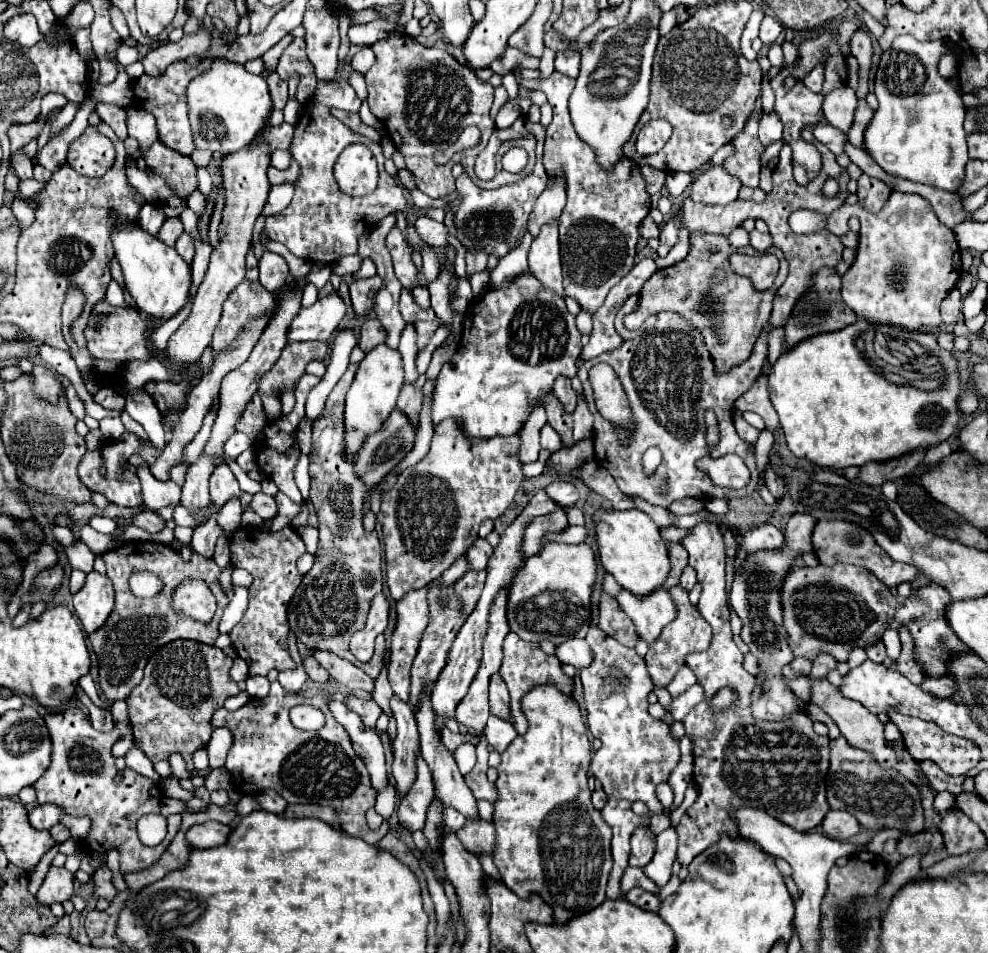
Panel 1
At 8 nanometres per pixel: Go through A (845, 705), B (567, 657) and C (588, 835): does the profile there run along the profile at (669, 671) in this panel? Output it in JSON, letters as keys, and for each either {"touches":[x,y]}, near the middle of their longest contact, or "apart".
{"A":"apart","B":"apart","C":"apart"}

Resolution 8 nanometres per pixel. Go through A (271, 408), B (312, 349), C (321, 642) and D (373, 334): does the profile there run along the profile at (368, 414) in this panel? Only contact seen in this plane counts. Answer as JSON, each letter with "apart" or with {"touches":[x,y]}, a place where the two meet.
{"A":"apart","B":"apart","C":{"touches":[343,414]},"D":{"touches":[374,346]}}

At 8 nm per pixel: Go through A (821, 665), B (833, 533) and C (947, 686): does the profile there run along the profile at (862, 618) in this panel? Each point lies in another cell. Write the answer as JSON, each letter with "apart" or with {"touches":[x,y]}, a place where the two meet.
{"A":{"touches":[828,653]},"B":{"touches":[860,567]},"C":{"touches":[934,676]}}

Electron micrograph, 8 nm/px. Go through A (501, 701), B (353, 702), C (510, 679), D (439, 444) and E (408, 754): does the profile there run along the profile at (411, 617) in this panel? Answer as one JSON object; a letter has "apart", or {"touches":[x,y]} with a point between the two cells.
{"A":"apart","B":"apart","C":"apart","D":{"touches":[411,590]},"E":{"touches":[400,699]}}

